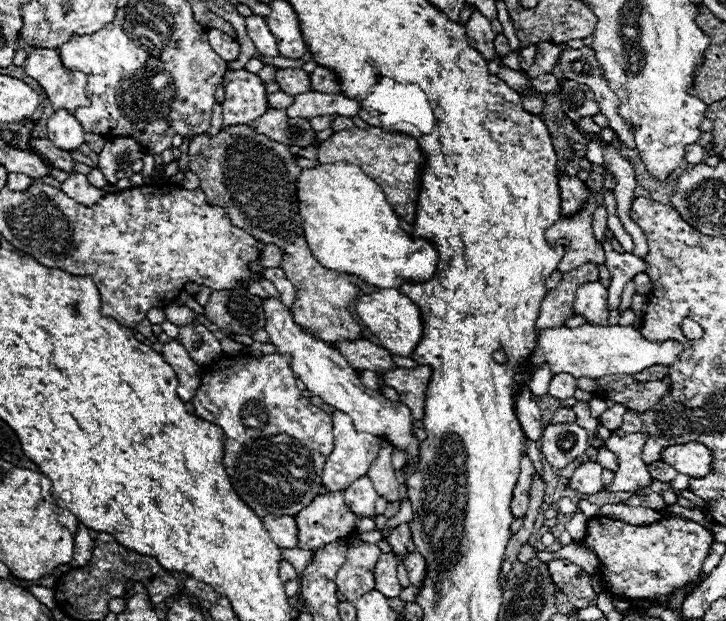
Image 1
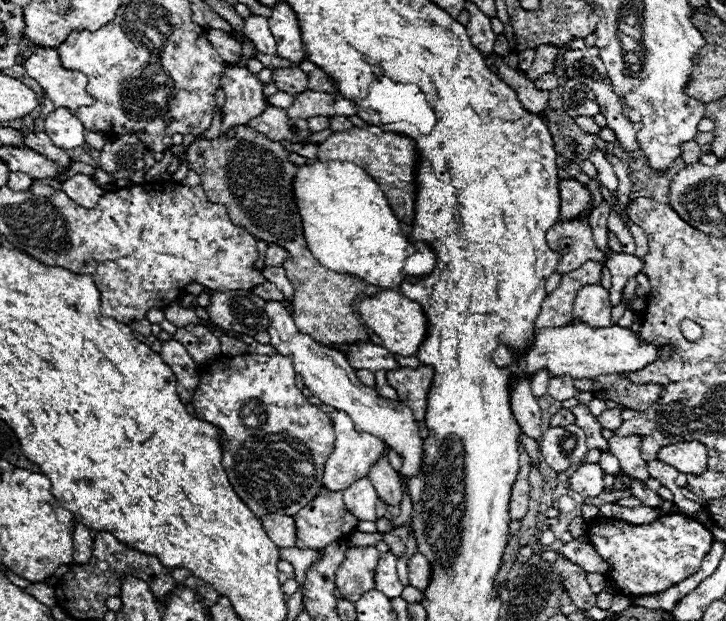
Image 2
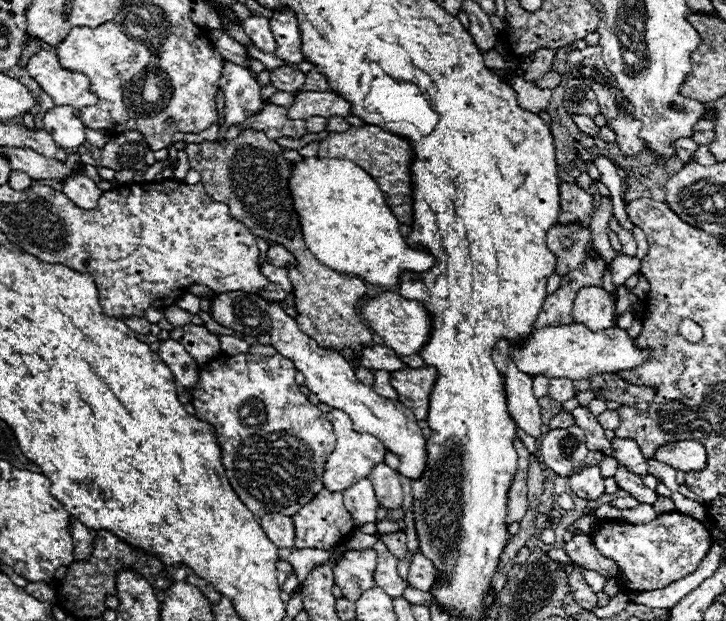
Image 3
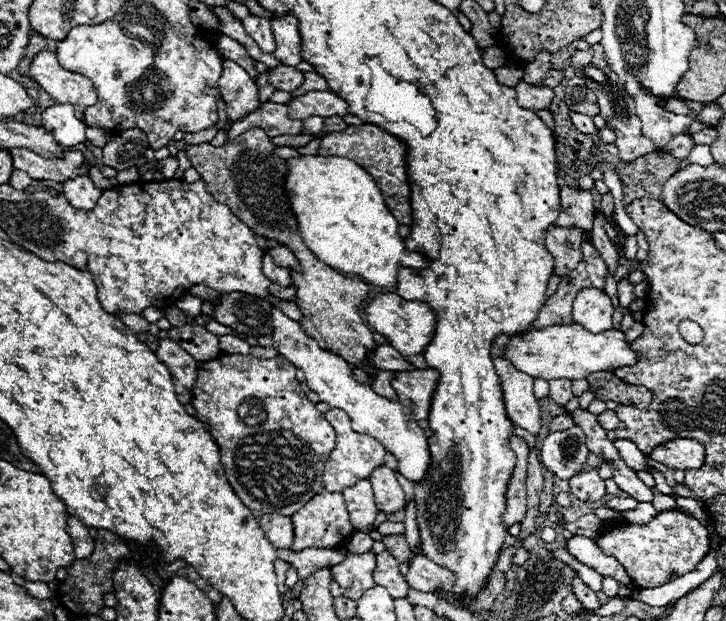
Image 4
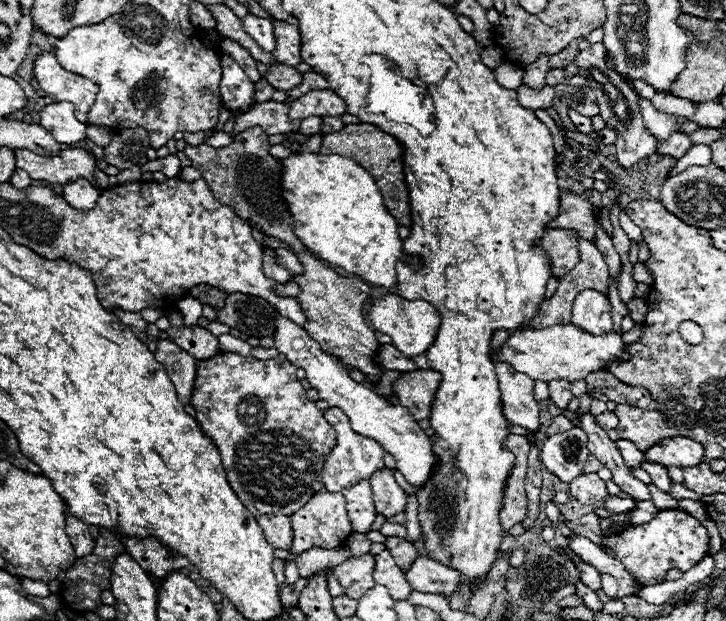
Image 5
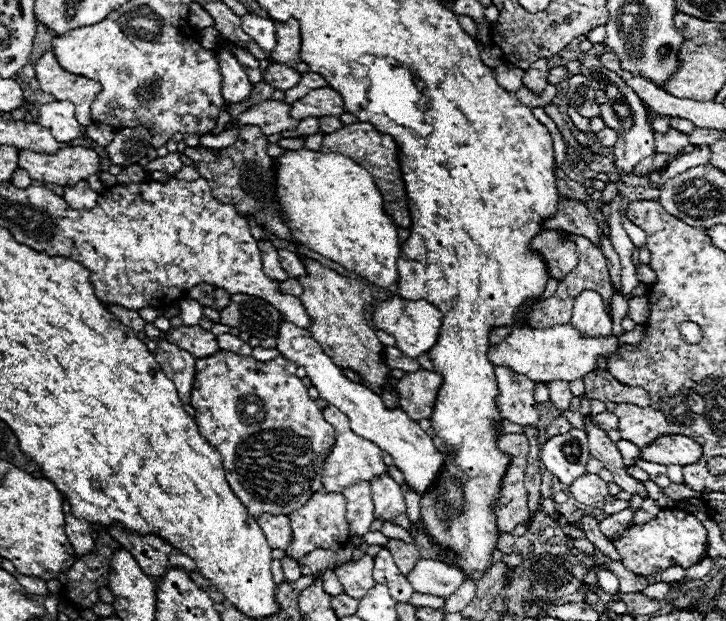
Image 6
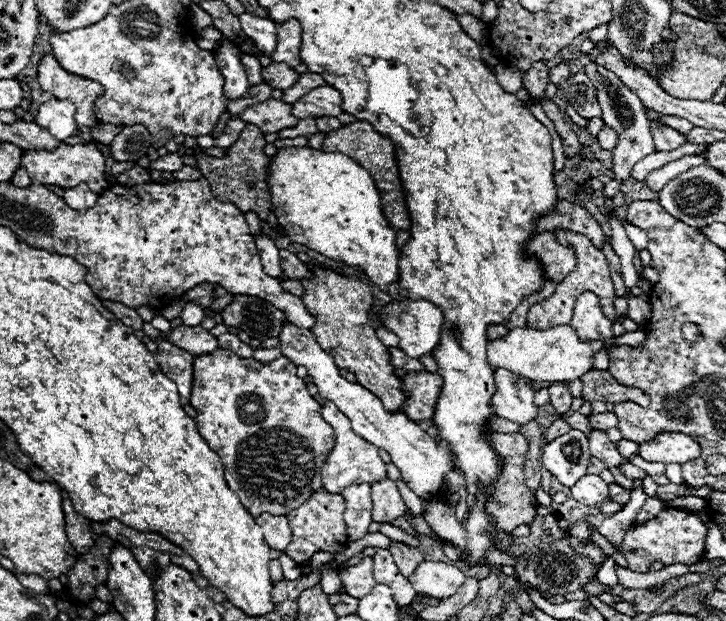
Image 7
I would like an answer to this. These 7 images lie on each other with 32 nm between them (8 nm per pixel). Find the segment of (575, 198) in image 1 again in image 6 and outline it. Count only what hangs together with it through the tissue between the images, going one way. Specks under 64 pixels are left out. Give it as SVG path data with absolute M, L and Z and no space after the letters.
M562 198L558 204L558 212L542 222L542 230L568 230L574 234L582 234L590 242L600 246L600 226L590 216L588 208L578 200Z

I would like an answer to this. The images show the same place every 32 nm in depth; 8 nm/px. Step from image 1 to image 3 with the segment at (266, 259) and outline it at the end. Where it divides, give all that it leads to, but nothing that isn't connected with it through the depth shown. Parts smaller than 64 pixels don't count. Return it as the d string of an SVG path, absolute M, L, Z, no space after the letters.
M272 246L272 248L268 248L268 252L266 252L266 256L270 258L270 262L272 264L278 264L278 266L288 266L288 264L296 264L296 260L294 260L294 256L290 254L290 250L286 250L284 246Z

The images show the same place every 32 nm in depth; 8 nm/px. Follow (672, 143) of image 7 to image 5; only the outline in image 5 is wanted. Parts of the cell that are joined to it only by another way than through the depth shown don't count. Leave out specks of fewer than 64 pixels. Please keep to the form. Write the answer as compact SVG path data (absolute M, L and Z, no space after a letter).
M672 132L668 140L658 140L658 154L670 154L674 158L682 158L688 150L692 148L692 142L688 138L688 134L682 132Z

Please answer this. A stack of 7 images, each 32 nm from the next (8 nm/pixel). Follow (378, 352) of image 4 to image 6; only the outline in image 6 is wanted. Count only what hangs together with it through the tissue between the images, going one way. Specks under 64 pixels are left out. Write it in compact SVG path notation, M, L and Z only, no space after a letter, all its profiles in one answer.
M386 346L384 352L386 352L386 364L388 364L390 368L400 368L400 370L406 370L406 372L416 372L416 370L422 368L416 360L404 356L404 354L402 354L398 348L394 348L394 346Z

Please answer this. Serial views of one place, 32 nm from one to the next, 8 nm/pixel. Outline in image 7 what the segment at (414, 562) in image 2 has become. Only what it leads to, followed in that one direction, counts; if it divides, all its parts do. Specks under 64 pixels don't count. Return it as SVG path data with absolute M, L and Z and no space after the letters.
M424 560L410 576L414 588L418 588L416 592L424 592L434 598L452 596L454 592L458 592L464 580L466 580L464 572L458 570L456 566L444 562L428 562L428 560Z

